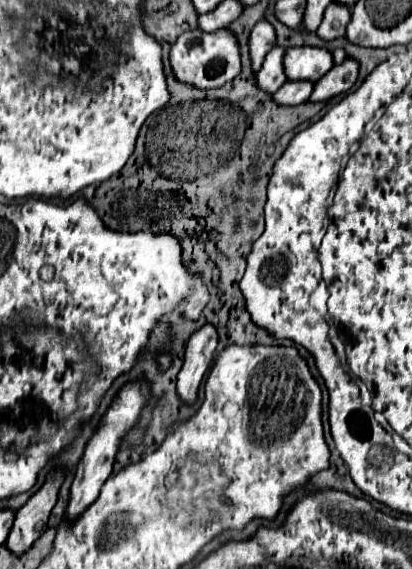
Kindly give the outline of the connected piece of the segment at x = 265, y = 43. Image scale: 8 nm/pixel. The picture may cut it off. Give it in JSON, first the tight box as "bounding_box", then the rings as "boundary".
{"bounding_box":[248,21,276,73],"boundary":[[[258,21],[248,37],[248,53],[250,53],[250,67],[256,73],[262,67],[266,53],[276,45],[274,27],[268,21]]]}

